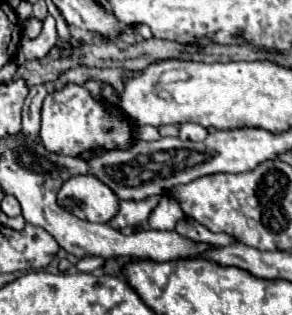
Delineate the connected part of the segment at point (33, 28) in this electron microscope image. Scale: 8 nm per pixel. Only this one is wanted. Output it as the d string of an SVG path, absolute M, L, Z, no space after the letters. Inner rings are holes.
M28 18L22 28L24 28L26 38L36 38L40 34L40 30L42 30L42 22L38 22L36 18Z

